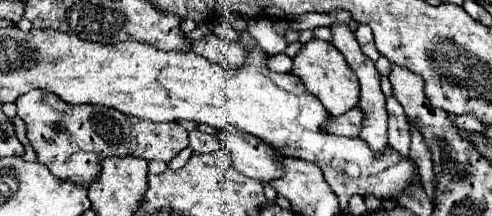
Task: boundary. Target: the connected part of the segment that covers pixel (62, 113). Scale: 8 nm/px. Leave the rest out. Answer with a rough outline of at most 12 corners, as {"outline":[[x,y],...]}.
{"outline":[[16,99],[26,137],[58,179],[90,185],[108,155],[170,163],[188,147],[176,121]]}

